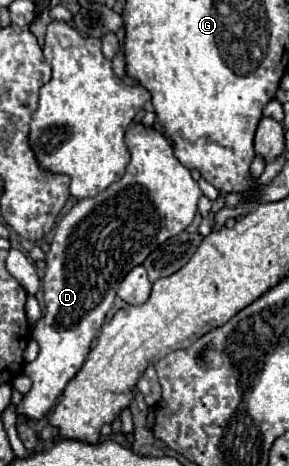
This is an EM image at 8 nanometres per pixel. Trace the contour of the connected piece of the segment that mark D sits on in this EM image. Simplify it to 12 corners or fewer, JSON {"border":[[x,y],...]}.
{"border":[[154,128],[56,226],[18,414],[46,416],[128,270],[202,192]]}

